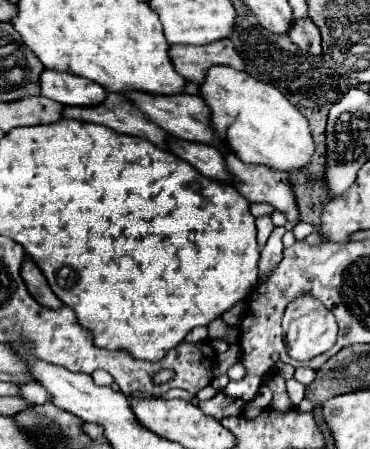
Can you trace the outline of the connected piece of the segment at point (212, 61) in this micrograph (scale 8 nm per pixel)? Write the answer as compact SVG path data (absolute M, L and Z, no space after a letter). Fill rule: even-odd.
M219 39L217 43L207 43L201 47L193 45L169 47L169 57L177 73L181 73L187 81L193 83L201 83L205 71L211 65L229 65L235 69L243 69L243 59L239 57L229 39Z

